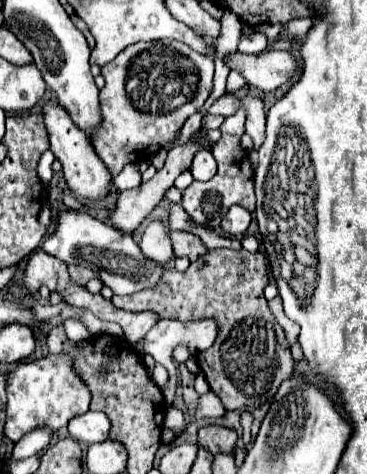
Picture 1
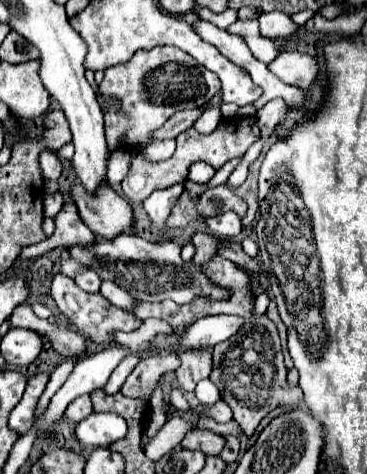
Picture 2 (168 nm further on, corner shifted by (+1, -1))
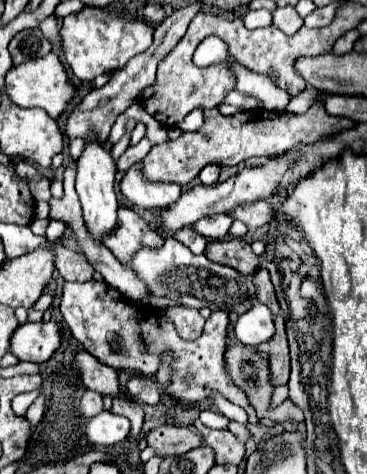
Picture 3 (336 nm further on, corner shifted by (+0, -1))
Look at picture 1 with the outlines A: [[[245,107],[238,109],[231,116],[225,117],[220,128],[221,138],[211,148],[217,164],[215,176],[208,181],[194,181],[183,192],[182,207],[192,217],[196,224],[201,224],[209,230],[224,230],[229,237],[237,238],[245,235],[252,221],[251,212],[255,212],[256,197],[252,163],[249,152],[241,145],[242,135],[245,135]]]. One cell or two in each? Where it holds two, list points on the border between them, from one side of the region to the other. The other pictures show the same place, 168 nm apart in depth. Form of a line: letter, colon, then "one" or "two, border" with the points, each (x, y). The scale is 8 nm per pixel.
A: two, border (250, 212), (240, 205), (233, 205), (221, 218), (220, 228)

